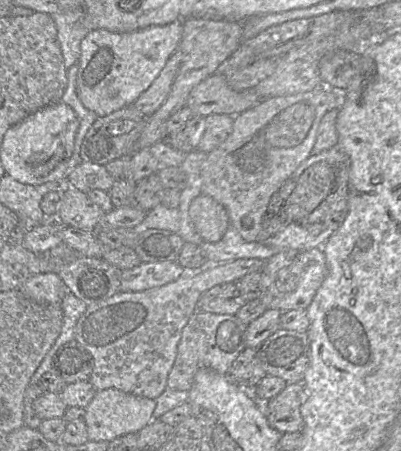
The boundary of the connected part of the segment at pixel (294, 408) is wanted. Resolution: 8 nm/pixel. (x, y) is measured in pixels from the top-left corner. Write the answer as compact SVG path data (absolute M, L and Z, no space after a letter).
M302 383L287 384L277 396L262 405L269 426L281 434L301 432L304 427L301 414L304 400Z

